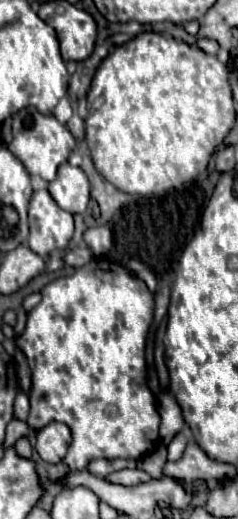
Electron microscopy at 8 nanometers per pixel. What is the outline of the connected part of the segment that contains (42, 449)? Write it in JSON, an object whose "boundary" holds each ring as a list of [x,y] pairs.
{"boundary":[[[50,422],[36,434],[36,450],[44,462],[58,464],[64,460],[70,446],[70,428],[62,422]]]}

